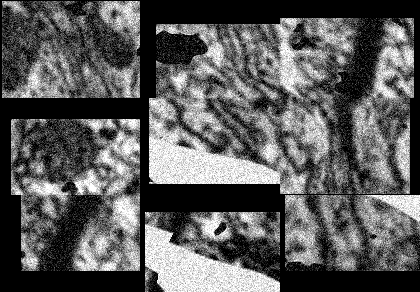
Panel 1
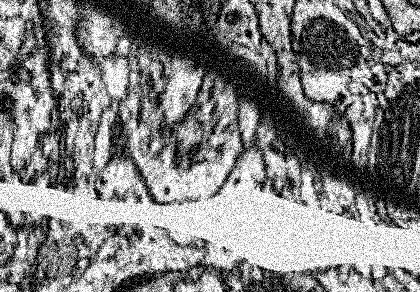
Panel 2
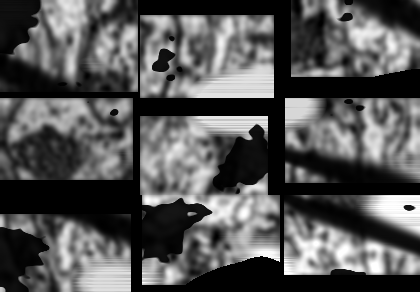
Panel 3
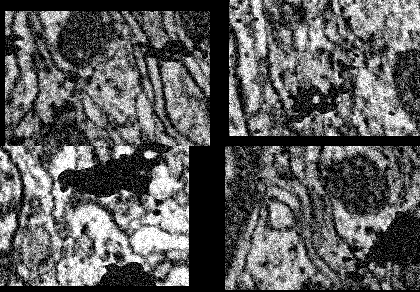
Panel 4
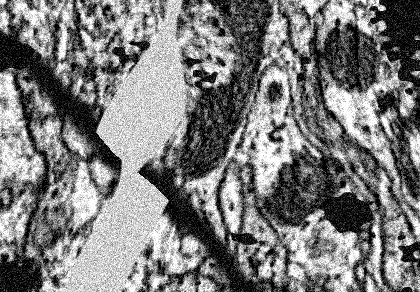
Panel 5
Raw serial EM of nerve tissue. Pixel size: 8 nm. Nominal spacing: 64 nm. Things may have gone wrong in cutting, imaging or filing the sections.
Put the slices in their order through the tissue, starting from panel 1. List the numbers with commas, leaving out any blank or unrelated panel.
1, 3, 5, 4, 2

